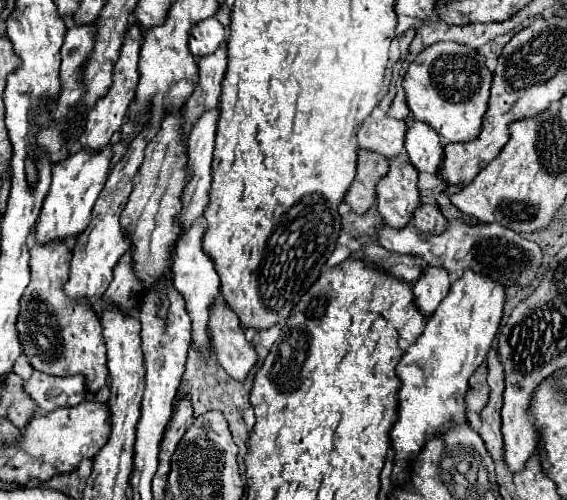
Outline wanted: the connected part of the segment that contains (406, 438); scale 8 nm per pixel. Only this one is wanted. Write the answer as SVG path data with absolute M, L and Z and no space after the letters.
M436 266L424 268L424 276L414 284L414 296L420 312L430 318L424 332L416 338L414 344L410 344L396 368L396 374L402 380L402 388L398 420L390 430L392 446L396 450L394 472L390 476L394 484L400 484L404 478L408 478L410 462L418 456L426 440L440 436L448 428L468 420L464 404L468 378L486 360L486 354L500 326L506 300L502 284L488 280L486 276L468 272L466 268L464 276L460 276L450 286L450 274Z

